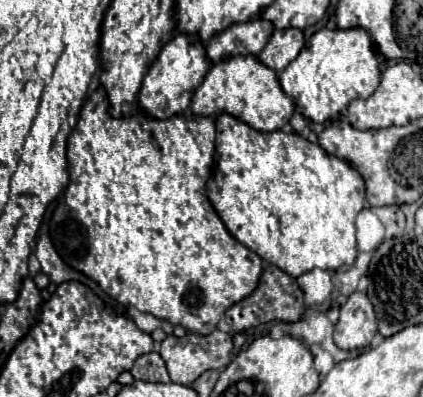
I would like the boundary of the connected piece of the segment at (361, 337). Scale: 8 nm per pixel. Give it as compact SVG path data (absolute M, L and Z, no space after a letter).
M355 290L341 306L339 322L335 324L335 344L343 350L367 348L377 334L377 316L365 292Z

